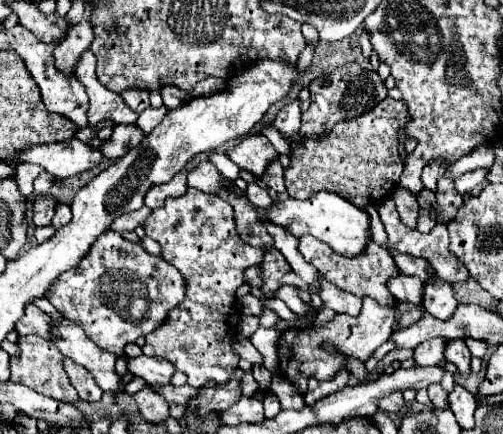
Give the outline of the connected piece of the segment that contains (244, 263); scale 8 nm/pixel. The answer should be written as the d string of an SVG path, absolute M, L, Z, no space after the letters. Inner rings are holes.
M187 188L179 198L165 200L165 206L153 210L143 228L149 238L161 244L161 258L181 270L187 280L185 300L169 312L165 324L145 336L143 354L161 356L173 362L187 374L187 384L193 388L205 386L207 380L223 384L229 380L240 360L231 348L231 340L241 322L241 312L233 294L245 282L245 270L257 266L263 252L245 244L237 236L233 206L223 202L219 196L195 188Z

